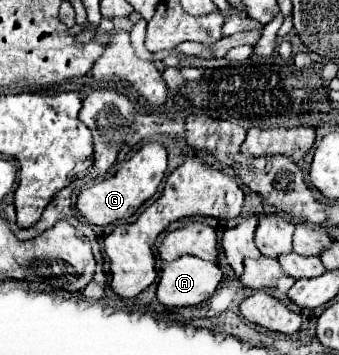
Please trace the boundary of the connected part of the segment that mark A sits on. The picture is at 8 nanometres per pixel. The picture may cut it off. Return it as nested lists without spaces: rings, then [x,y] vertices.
[[[184,255],[172,263],[164,263],[156,299],[166,307],[198,305],[212,297],[220,279],[222,271],[216,263]]]

